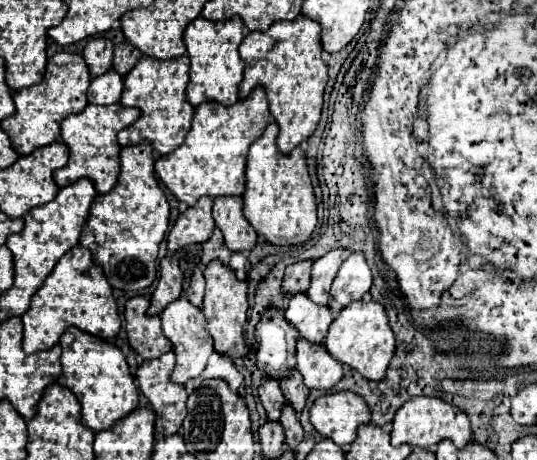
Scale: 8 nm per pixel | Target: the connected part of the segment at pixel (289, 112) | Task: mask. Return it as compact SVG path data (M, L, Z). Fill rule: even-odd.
M297 16L293 22L277 22L267 32L249 32L239 54L245 64L243 80L239 84L239 98L245 98L253 88L265 88L271 116L279 126L277 148L281 154L289 154L301 142L305 142L317 128L323 108L323 90L327 84L327 64L321 58L319 24Z

